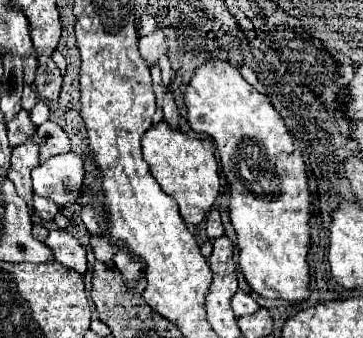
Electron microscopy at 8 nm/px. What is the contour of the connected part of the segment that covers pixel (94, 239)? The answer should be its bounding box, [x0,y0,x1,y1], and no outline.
[90,236,120,264]

